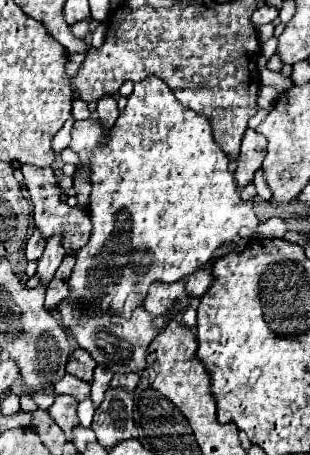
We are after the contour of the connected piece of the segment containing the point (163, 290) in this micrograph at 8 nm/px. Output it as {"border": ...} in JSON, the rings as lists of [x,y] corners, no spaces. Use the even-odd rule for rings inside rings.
{"border":[[[154,281],[144,299],[144,309],[154,317],[172,315],[174,311],[186,309],[186,305],[188,305],[188,297],[184,291],[184,281],[176,281],[176,283]]]}

